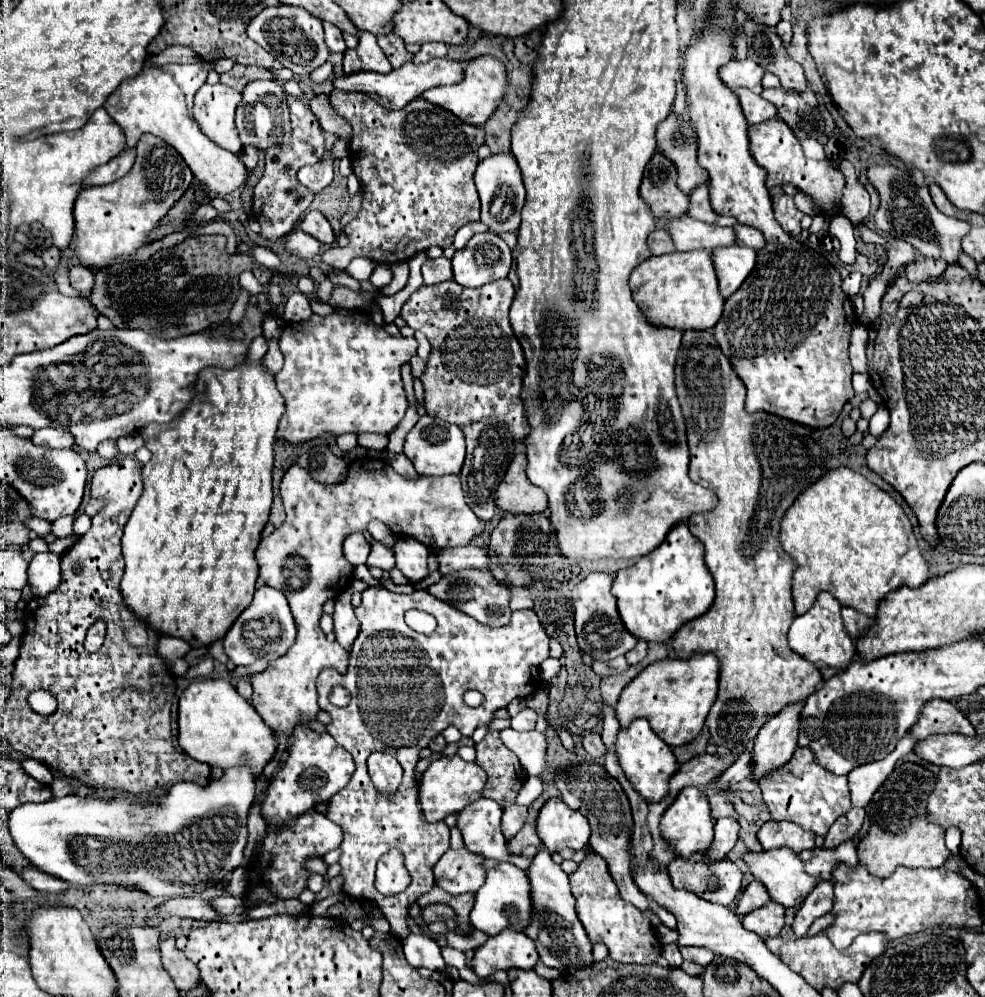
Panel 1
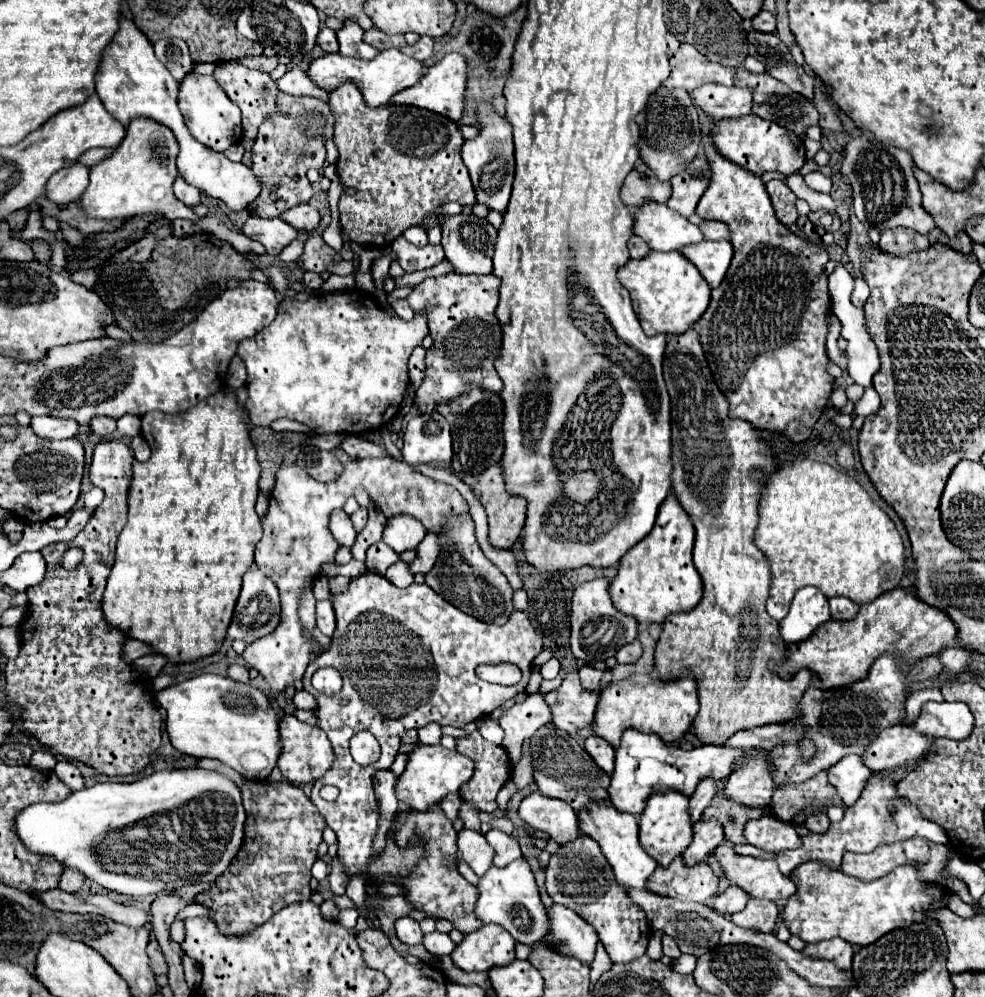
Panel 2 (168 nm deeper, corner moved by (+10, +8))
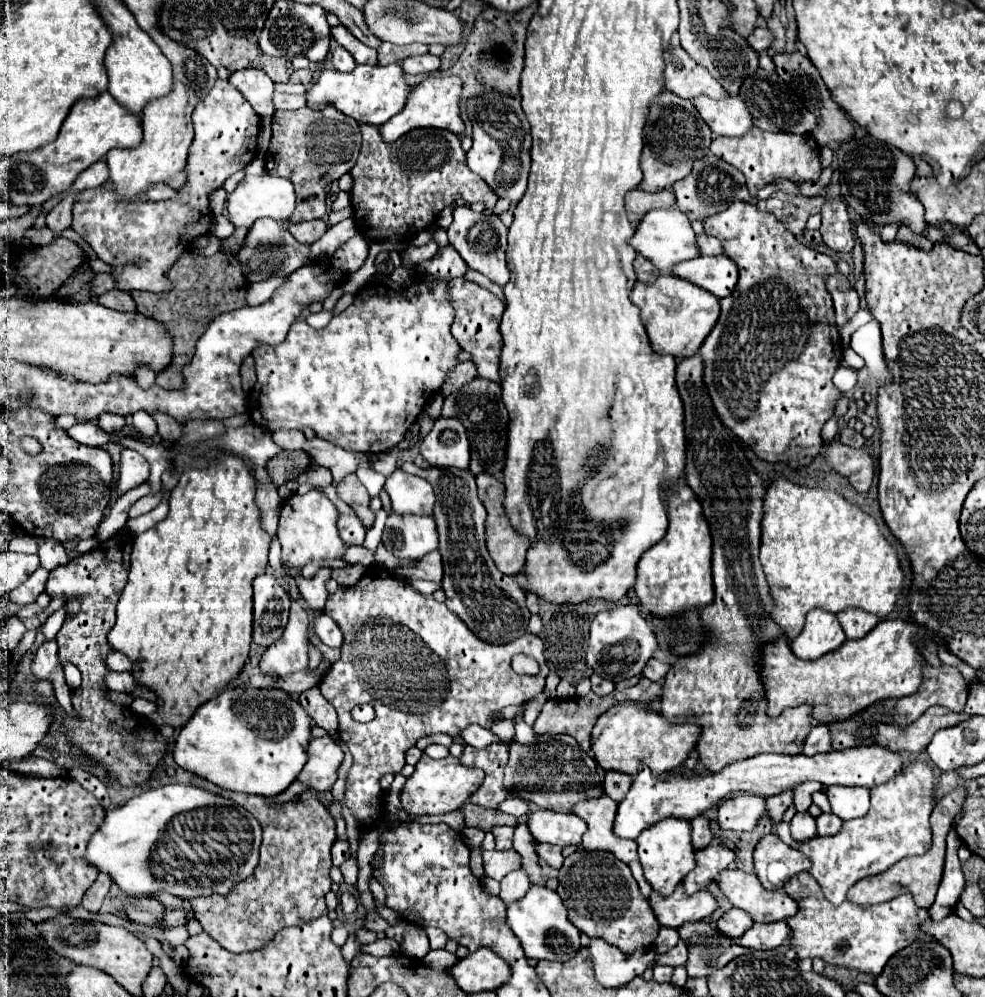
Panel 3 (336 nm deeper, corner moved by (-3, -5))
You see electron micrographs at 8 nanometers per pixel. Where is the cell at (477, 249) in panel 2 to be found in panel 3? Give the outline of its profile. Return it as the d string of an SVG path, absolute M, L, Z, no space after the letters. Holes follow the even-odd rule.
M456 207L454 209L454 221L446 229L450 245L460 253L460 257L466 261L466 265L482 275L486 275L492 283L504 287L508 283L508 267L506 267L506 235L508 229L502 225L500 217L490 213L474 213L468 207Z

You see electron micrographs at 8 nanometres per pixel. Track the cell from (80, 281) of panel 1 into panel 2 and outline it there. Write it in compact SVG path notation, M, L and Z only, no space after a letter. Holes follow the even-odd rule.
M79 270L71 274L71 280L93 290L93 284L97 284L97 270Z

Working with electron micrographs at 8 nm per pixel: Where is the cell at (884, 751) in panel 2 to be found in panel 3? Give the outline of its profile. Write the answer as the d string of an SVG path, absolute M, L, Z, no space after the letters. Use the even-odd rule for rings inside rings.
M868 745L868 747L852 747L844 751L828 751L818 755L782 755L782 753L762 753L754 755L750 759L734 761L726 765L718 773L706 773L706 775L654 775L648 765L640 763L638 773L634 775L632 787L628 795L618 803L614 833L618 837L636 839L644 829L654 825L654 821L660 821L662 817L684 817L692 819L708 811L712 805L726 799L730 793L736 791L748 791L756 795L778 795L786 789L794 789L796 785L804 783L806 779L820 781L822 785L862 785L862 787L874 787L880 783L886 783L894 775L898 775L906 767L902 753L892 751L890 747L880 745Z

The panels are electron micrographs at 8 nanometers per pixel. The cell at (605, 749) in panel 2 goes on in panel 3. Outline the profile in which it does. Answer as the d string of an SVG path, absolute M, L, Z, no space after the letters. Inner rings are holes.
M606 771L606 775L604 775L606 795L610 795L614 801L620 803L624 799L624 795L628 793L628 789L630 789L630 781L632 781L632 775L628 775L628 773Z

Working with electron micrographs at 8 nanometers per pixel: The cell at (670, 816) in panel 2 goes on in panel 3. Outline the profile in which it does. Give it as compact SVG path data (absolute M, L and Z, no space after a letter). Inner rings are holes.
M666 817L638 835L638 857L644 869L644 877L652 885L652 889L662 895L674 893L676 885L694 869L694 855L696 849L692 847L690 839L690 821L686 819Z

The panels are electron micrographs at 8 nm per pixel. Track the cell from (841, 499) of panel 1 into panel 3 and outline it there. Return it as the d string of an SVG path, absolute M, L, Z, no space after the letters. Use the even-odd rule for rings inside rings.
M784 477L776 479L766 491L760 561L776 603L772 617L790 639L802 631L804 615L814 607L832 613L858 607L884 619L894 609L904 587L904 571L900 567L898 553L880 533L880 527L872 515L864 513L858 505L832 489L802 487Z

